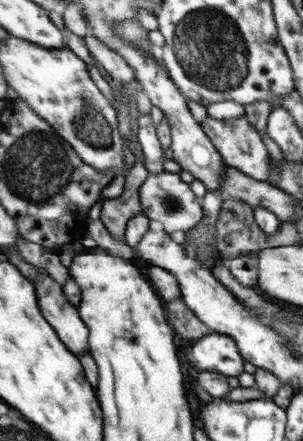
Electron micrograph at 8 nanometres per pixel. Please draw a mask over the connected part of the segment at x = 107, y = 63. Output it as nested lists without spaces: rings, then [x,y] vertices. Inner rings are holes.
[[[84,36],[84,44],[88,47],[92,58],[100,62],[102,68],[114,80],[127,83],[135,79],[134,69],[128,61],[120,53],[108,48],[108,45],[100,41],[98,37]]]

